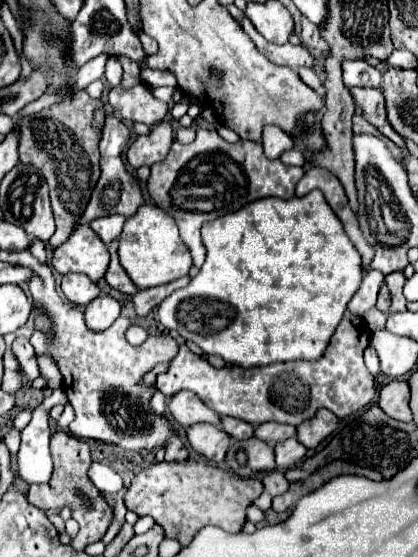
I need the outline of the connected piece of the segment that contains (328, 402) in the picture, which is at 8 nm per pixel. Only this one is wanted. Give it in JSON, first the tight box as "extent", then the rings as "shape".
{"extent":[157,311,375,427],"shape":[[[345,311],[325,353],[317,361],[287,361],[251,369],[231,365],[217,369],[209,365],[207,359],[195,355],[187,345],[181,345],[175,359],[171,359],[169,369],[163,375],[157,375],[157,389],[167,397],[173,397],[183,389],[193,391],[221,417],[239,417],[251,425],[277,421],[297,427],[305,419],[311,419],[321,407],[333,411],[337,417],[347,417],[375,399],[375,377],[363,363],[363,351],[367,347],[369,329],[365,319]]]}

